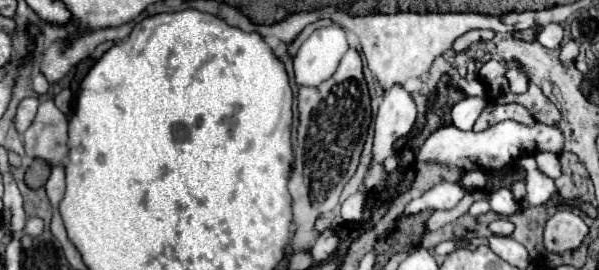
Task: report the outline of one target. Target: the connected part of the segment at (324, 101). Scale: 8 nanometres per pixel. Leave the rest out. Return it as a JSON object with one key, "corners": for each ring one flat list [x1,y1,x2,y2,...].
{"corners":[[349,48,347,54,343,56,339,68,335,74,321,82,315,88,299,88,297,94,297,110,299,110,299,126,297,126,297,148,293,150,293,168,291,168,291,178,289,178,289,192,293,198,291,210,293,210,293,234,291,234,291,248,293,254,297,252,307,252,313,248,319,232,315,230,315,220,321,218,323,214,329,214,337,202,343,186,347,180,355,174,359,156,367,138,367,128,371,120,371,104,369,104,369,92,367,84,363,80,361,72,361,56,355,48]]}

